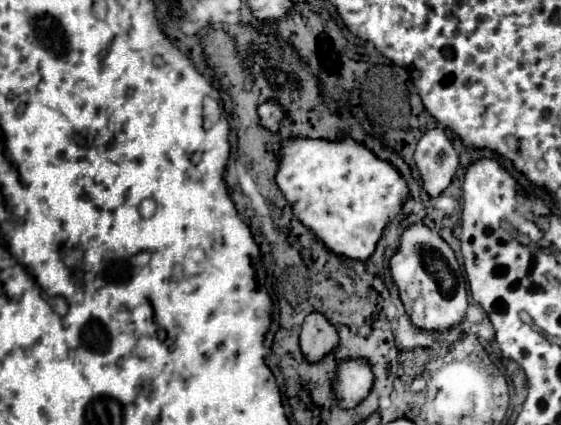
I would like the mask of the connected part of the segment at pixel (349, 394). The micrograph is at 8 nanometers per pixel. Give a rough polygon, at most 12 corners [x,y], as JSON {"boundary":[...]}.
{"boundary":[[364,358],[344,360],[334,370],[340,408],[358,406],[374,386]]}

